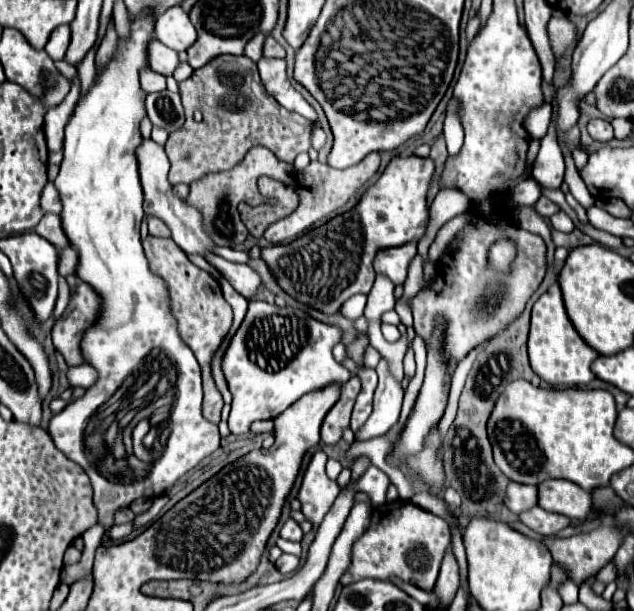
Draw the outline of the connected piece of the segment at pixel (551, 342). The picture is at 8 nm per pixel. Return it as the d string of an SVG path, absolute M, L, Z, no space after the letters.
M554 283L532 307L532 325L528 337L528 355L534 373L552 387L584 387L596 379L590 365L598 353L578 335L564 307L562 289Z

